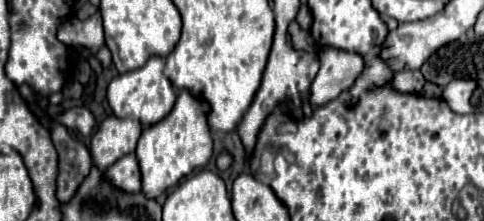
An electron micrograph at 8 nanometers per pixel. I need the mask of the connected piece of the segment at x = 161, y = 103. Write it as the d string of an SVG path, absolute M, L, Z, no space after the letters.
M151 57L141 69L117 75L107 87L107 101L113 109L113 115L119 119L137 119L143 127L155 125L163 117L167 117L177 101L175 89L171 81L163 73L165 61L161 57Z

